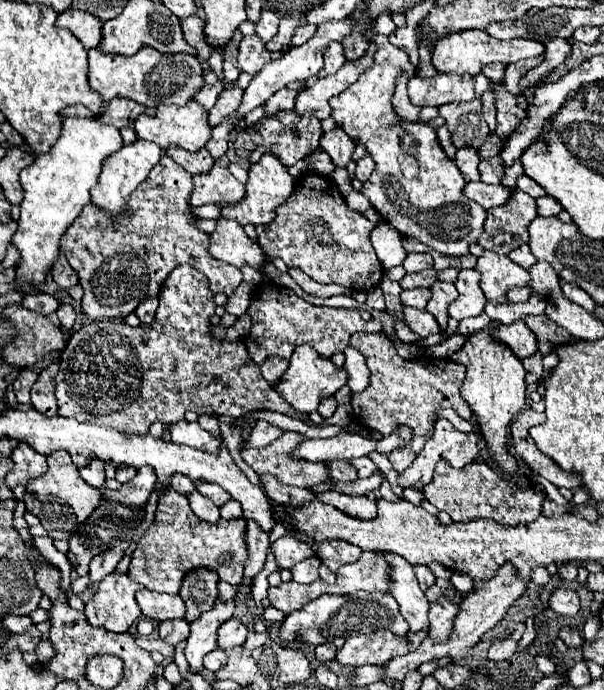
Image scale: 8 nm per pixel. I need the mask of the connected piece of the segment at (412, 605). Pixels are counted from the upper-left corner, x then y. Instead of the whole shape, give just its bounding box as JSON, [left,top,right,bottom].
[381,551,429,631]

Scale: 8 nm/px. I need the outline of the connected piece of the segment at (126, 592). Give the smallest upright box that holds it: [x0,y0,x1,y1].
[85,571,141,633]

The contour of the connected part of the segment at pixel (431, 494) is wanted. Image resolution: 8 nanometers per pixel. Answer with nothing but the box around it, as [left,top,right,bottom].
[423,459,545,525]

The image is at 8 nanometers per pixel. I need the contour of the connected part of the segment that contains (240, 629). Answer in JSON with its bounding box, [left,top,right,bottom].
[217,619,247,649]

